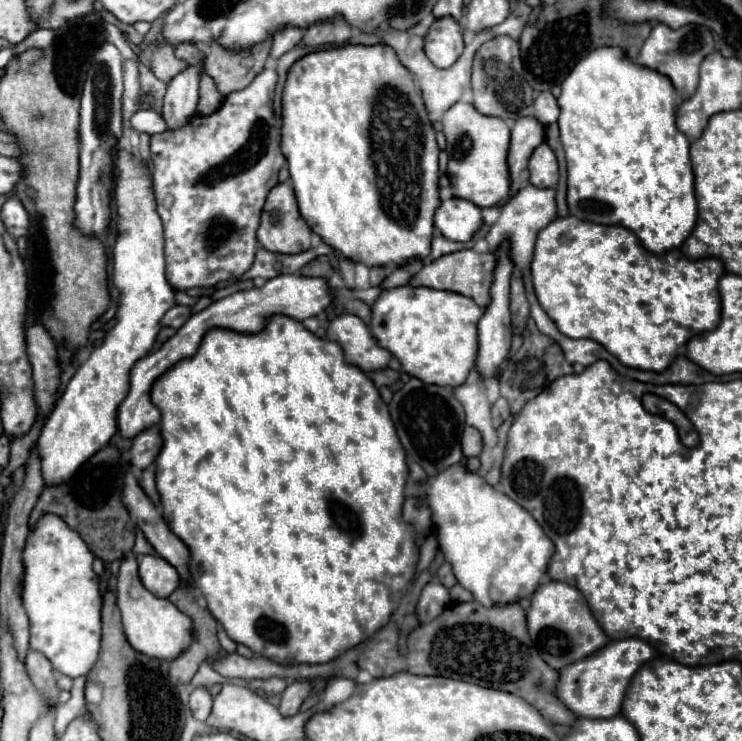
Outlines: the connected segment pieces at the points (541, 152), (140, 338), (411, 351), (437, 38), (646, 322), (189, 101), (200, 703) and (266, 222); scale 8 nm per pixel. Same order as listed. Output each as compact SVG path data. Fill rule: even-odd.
M544 142L540 144L528 162L530 184L536 188L554 188L558 184L558 162L552 148Z
M124 150L118 152L116 168L118 178L114 196L118 204L120 234L114 246L112 280L122 292L122 300L116 312L116 326L106 334L102 346L98 346L90 358L80 364L74 378L66 386L64 396L58 400L42 428L36 454L40 456L46 486L68 480L68 476L72 476L72 472L76 472L76 468L88 460L88 456L94 456L118 432L116 414L120 402L128 394L130 368L152 350L156 334L162 328L162 316L176 304L174 288L166 280L162 220L156 212L152 176L142 162L136 162L134 156Z
M400 286L388 292L382 292L372 306L372 324L370 330L376 336L382 348L388 348L402 364L402 370L410 376L424 380L426 384L440 384L446 388L458 388L468 378L468 372L476 364L476 324L484 310L468 296L446 292L446 290L432 290L432 288L412 288Z
M440 18L432 24L426 34L424 52L436 68L450 68L464 52L462 42L462 28L454 18Z
M574 216L566 218L556 218L548 228L544 228L538 236L536 250L534 250L534 260L532 260L532 282L534 290L538 292L538 302L540 306L548 312L548 316L556 322L558 330L566 334L568 338L590 338L600 342L610 354L614 354L624 366L638 368L638 370L650 370L650 372L664 372L674 358L678 356L678 350L696 334L714 330L720 324L720 292L718 292L718 280L724 276L724 264L722 260L716 258L702 258L702 260L688 260L680 250L672 250L664 256L656 256L648 252L640 240L636 238L634 232L622 228L622 226L602 226L602 224L592 224L592 222L582 222Z
M190 66L176 78L172 78L172 82L168 84L162 110L162 118L168 124L168 128L176 130L186 126L190 118L196 114L198 82L200 82L200 66Z
M198 686L192 694L190 694L190 708L194 718L198 720L206 720L210 716L212 710L212 696L204 686Z
M290 182L276 184L270 190L270 194L266 198L266 204L264 204L264 210L262 210L262 220L260 220L260 228L258 228L258 242L270 252L300 254L300 252L310 248L310 236L312 236L312 230L300 218L292 184Z

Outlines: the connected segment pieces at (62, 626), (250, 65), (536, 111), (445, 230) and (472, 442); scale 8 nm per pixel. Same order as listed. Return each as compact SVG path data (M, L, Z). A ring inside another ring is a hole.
M46 514L38 520L36 528L28 534L28 540L26 540L26 548L24 548L24 566L26 566L26 572L24 572L24 592L22 592L22 604L28 612L28 618L30 618L30 644L34 650L42 652L50 662L52 662L52 668L60 674L66 674L70 678L76 678L76 676L82 676L82 674L88 674L92 664L96 662L98 658L98 652L100 652L100 610L102 610L102 598L100 598L100 592L98 592L98 576L94 574L92 570L92 552L88 550L88 546L84 544L84 540L80 538L80 534L76 530L70 530L64 520L60 520L58 516L54 514Z
M266 40L244 52L228 52L218 44L210 44L210 48L206 48L204 68L214 78L222 96L244 90L254 80L254 76L264 70L270 44L272 40Z
M540 92L540 96L534 100L532 104L532 114L542 122L542 124L550 124L558 120L560 108L556 98L552 96L552 92Z
M450 198L434 214L436 228L454 242L468 242L482 228L482 210L462 198Z
M466 426L464 434L462 434L462 452L466 458L470 456L478 456L482 450L482 438L480 432L476 432L476 428Z

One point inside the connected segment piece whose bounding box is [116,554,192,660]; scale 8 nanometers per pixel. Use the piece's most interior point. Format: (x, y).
(155, 627)

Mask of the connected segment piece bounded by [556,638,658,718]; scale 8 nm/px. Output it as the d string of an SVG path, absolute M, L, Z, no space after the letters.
M636 638L616 640L606 644L602 650L592 656L570 664L560 672L560 682L556 696L580 718L612 718L620 714L620 704L624 704L624 692L628 692L628 684L632 684L632 676L636 668L644 664L644 660L654 660L658 654L654 648Z

